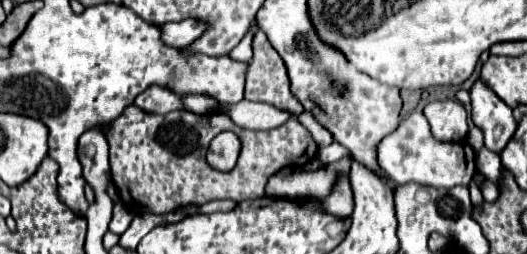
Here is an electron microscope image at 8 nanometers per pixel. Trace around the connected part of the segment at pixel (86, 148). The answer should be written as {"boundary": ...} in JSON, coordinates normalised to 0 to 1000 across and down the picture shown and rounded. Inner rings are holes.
{"boundary":[[[184,504],[165,512],[150,543],[146,622],[150,622],[154,654],[157,654],[157,701],[180,748],[180,780],[192,780],[192,764],[199,764],[199,740],[203,740],[203,724],[211,709],[207,606],[203,598],[207,598],[203,543]]]}

